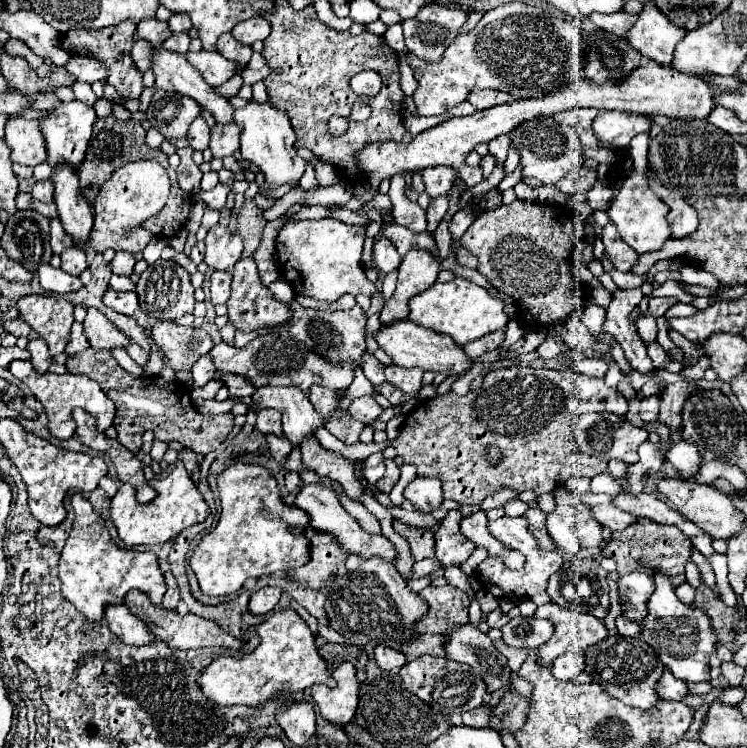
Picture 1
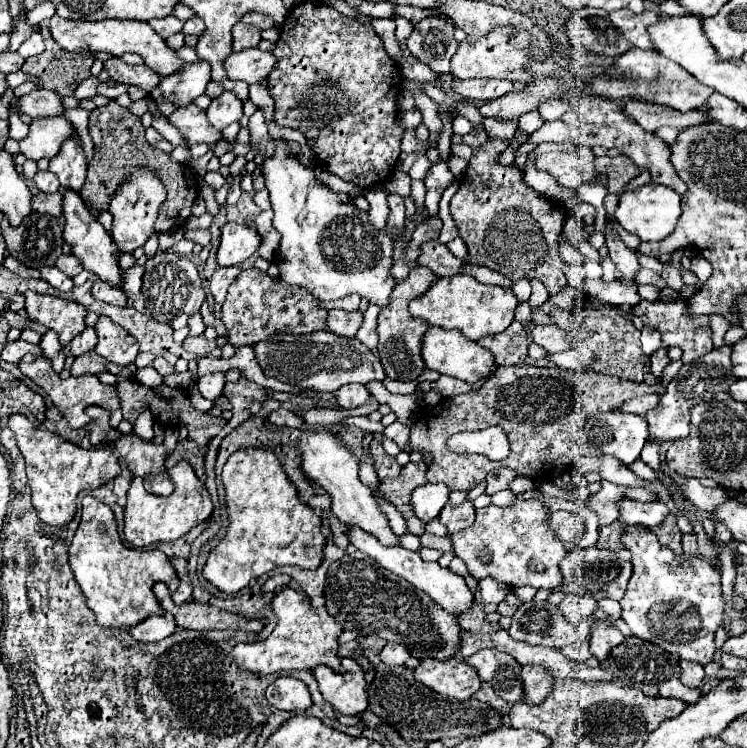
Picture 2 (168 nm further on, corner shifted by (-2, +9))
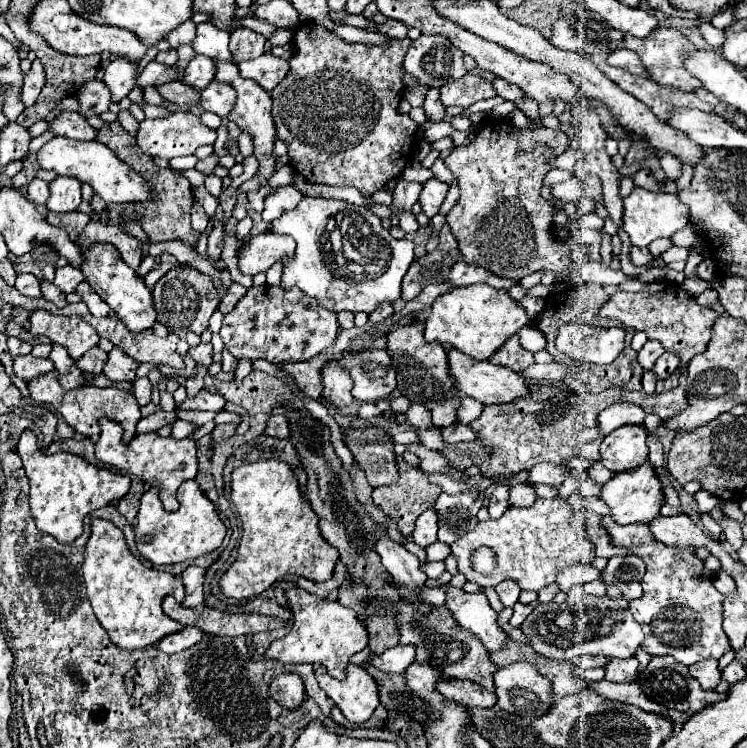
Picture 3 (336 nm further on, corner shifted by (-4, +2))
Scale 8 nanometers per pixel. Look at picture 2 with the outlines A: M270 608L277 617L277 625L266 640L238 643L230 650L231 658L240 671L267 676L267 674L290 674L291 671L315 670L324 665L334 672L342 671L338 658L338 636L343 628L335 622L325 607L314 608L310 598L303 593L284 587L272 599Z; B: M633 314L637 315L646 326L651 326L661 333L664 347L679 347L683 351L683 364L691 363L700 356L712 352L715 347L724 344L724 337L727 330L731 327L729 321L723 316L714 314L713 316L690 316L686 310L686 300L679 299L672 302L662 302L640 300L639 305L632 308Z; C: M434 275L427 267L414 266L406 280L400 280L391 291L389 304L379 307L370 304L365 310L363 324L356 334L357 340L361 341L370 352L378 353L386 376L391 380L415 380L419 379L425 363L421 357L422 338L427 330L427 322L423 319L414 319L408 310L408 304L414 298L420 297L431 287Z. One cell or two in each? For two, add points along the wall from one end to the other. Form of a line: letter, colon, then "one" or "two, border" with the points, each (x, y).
A: one
B: two, border (709, 317), (710, 339), (714, 347)
C: two, border (381, 307), (376, 317), (375, 327), (378, 352)

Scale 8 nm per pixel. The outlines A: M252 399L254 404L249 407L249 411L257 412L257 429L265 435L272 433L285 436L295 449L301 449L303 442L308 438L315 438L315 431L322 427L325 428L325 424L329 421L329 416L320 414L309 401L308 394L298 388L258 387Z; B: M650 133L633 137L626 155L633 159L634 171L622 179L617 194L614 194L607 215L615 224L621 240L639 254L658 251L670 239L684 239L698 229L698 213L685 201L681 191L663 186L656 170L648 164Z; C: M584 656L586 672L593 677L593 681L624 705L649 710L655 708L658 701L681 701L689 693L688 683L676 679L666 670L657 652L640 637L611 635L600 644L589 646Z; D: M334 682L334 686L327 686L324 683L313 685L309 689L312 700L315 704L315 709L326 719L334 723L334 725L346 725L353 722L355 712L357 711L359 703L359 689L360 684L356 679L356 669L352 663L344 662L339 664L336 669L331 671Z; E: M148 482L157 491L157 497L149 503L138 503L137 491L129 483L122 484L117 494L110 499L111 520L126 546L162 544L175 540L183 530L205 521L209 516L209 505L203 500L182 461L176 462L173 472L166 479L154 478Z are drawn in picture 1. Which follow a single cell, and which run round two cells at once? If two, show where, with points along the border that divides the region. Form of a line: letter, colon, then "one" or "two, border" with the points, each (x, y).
A: two, border (257, 412), (262, 407), (270, 407), (278, 411), (281, 415), (283, 435)
B: two, border (649, 165), (645, 169), (648, 186), (669, 208), (667, 221), (672, 238)
C: two, border (665, 669), (655, 685), (655, 690), (662, 699)
D: one
E: one

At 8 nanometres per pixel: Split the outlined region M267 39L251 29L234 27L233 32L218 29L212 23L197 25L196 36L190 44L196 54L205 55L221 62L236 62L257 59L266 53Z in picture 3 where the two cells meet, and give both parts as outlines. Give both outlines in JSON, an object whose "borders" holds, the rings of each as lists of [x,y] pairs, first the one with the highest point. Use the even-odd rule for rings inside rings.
{"borders":[[[[201,23],[197,25],[196,36],[190,45],[196,54],[221,62],[234,62],[229,43],[230,32],[218,29],[212,23]]],[[[234,27],[234,31],[230,32],[229,49],[236,64],[244,61],[257,59],[261,54],[266,53],[264,48],[267,39],[255,33],[251,29],[243,29]]]]}

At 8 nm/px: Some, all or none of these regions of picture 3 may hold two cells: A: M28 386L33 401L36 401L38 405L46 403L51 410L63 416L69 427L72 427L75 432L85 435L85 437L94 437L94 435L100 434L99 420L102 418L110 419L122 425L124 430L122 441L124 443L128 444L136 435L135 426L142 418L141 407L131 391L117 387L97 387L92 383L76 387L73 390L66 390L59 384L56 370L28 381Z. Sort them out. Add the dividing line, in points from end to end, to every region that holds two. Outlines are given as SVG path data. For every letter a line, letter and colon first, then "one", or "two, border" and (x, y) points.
A: one

